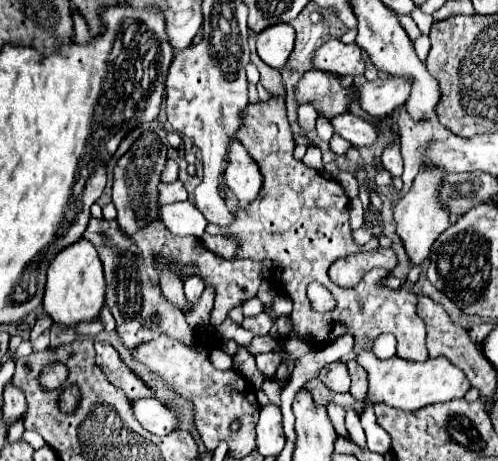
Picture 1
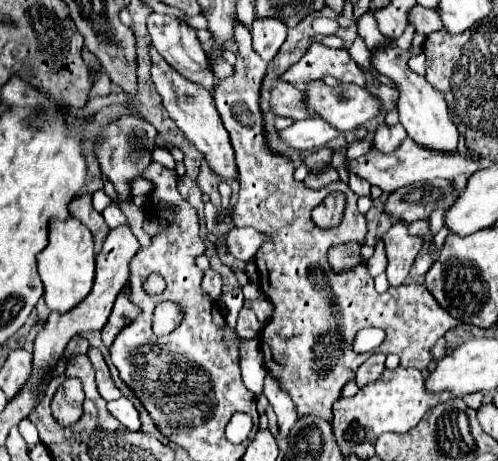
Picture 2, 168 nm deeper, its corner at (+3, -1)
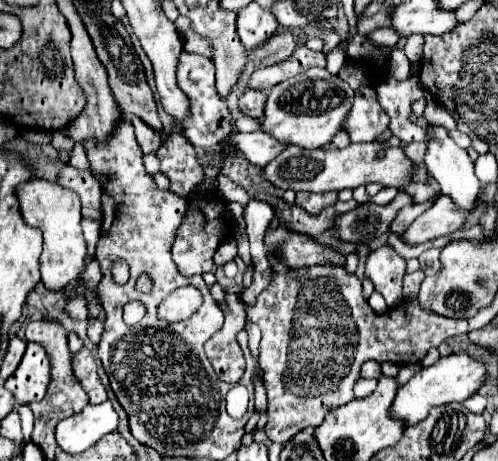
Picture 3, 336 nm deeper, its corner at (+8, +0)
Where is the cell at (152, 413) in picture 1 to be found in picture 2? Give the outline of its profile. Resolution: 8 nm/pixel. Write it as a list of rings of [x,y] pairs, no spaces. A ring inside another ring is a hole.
[[[121,397],[117,401],[111,401],[107,403],[107,409],[131,431],[139,431],[141,429],[141,417],[139,417],[139,411],[135,409],[133,401],[127,399],[127,397]]]

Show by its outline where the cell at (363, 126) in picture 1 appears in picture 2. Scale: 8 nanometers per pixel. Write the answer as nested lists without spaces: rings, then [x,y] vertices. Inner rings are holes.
[[[317,117],[295,121],[289,129],[281,131],[281,139],[299,151],[311,151],[315,147],[323,147],[339,135],[341,133],[333,131],[333,127],[325,123],[325,119],[317,119]]]

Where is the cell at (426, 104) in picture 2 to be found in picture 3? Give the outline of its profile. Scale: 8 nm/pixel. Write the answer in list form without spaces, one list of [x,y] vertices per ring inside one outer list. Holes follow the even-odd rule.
[[[434,126],[432,130],[426,130],[426,132],[430,136],[430,142],[428,142],[424,162],[426,162],[426,168],[428,168],[430,176],[440,184],[442,194],[452,198],[452,202],[460,210],[468,210],[468,212],[474,210],[476,204],[478,204],[478,198],[480,198],[482,182],[474,174],[474,162],[470,160],[468,152],[454,144],[454,140],[448,136],[448,130],[444,126]]]

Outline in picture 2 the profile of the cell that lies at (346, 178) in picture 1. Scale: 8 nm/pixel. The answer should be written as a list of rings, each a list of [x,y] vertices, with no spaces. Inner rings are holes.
[[[333,152],[330,163],[337,170],[340,180],[347,183],[349,174],[345,169],[345,155],[342,155],[340,152]]]

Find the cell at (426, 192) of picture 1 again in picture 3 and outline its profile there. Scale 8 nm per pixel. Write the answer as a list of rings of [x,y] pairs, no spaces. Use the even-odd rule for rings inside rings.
[[[382,244],[368,256],[364,276],[370,278],[374,290],[380,292],[386,304],[392,308],[404,300],[402,298],[404,272],[406,272],[406,260],[398,256],[388,244]]]

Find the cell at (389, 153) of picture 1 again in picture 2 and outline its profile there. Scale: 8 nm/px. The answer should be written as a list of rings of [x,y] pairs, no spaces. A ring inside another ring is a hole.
[[[399,123],[395,127],[387,127],[387,125],[379,125],[379,129],[375,131],[375,141],[373,145],[379,149],[379,151],[395,151],[397,147],[401,147],[401,143],[407,139],[407,131],[405,127]]]

